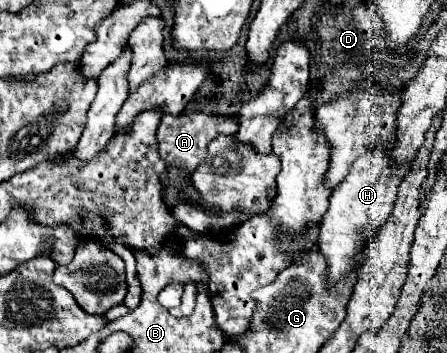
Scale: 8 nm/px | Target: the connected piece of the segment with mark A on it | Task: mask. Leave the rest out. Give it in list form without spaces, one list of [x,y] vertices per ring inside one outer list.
[[[184,111],[176,117],[164,117],[160,121],[160,127],[158,127],[158,133],[156,133],[156,139],[160,143],[160,155],[164,157],[166,161],[166,169],[170,173],[170,177],[174,179],[174,185],[170,189],[164,191],[164,201],[174,207],[176,203],[180,203],[178,195],[182,191],[182,185],[180,185],[180,169],[188,169],[190,173],[204,161],[206,157],[206,147],[212,139],[216,139],[216,135],[230,135],[230,133],[236,133],[236,121],[228,115],[216,115],[216,113],[206,113],[206,111]]]

